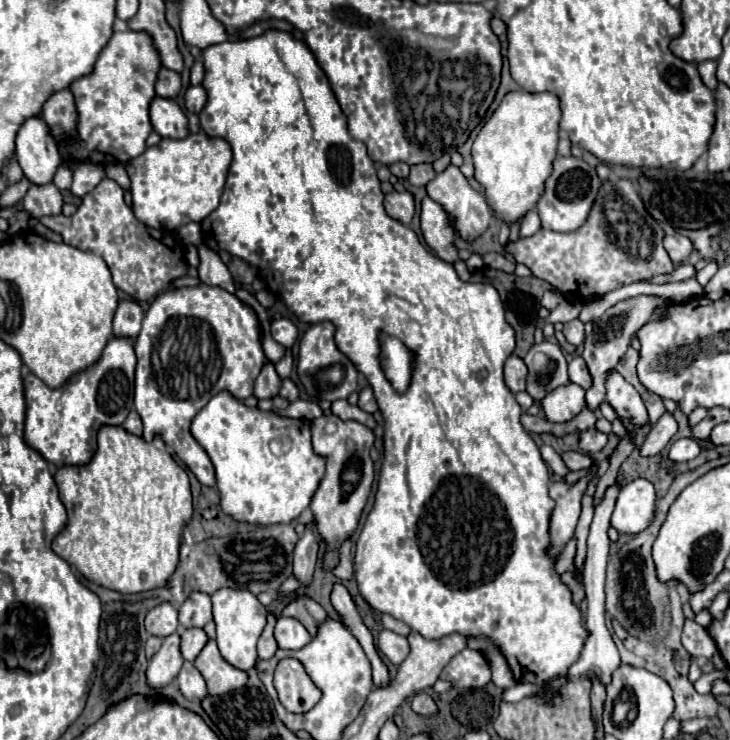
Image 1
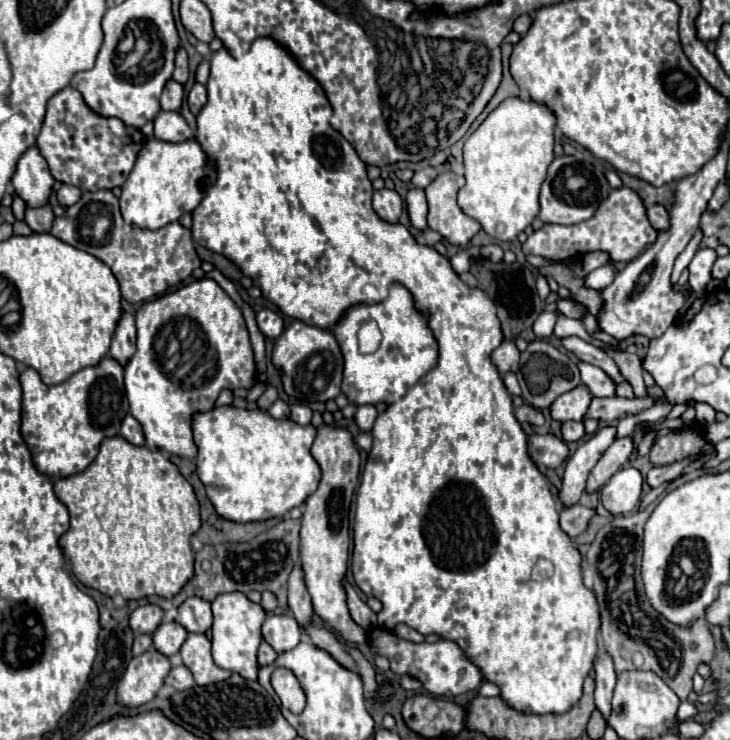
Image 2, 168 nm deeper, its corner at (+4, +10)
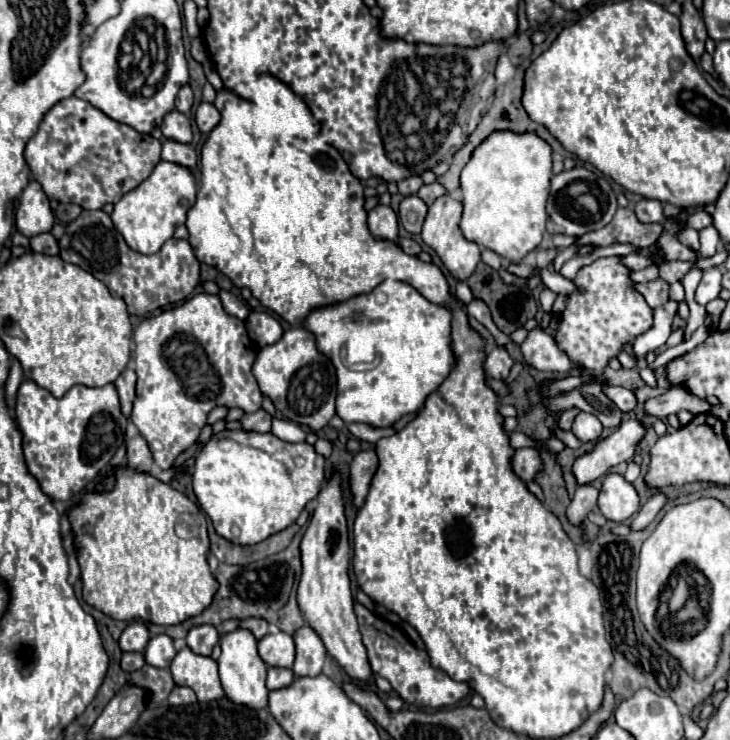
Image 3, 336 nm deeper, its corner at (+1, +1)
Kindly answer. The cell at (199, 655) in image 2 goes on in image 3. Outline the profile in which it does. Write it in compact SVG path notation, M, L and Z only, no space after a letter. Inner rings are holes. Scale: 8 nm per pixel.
M189 648L177 652L171 662L171 674L177 686L193 688L199 702L211 702L225 696L217 674L217 662L207 656L199 656Z

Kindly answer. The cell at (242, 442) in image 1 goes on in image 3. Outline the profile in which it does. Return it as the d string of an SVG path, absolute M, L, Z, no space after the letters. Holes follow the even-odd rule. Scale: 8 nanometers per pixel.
M225 430L213 436L207 446L199 452L193 466L193 494L203 508L203 512L211 518L215 532L225 540L241 546L253 546L263 542L265 538L277 534L291 526L305 504L313 500L325 476L325 458L315 452L307 442L289 444L269 434L245 434L243 430Z

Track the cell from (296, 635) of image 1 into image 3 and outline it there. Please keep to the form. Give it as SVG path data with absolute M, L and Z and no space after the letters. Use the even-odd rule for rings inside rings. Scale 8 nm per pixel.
M285 632L267 634L259 640L259 656L267 666L273 668L291 668L295 660L295 644L293 638Z

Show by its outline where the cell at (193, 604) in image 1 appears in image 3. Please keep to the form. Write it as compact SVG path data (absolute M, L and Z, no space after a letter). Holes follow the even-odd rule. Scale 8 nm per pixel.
M207 624L191 628L187 634L187 646L195 654L201 654L201 656L211 656L211 650L217 644L217 640L219 640L217 630L213 626L207 626Z

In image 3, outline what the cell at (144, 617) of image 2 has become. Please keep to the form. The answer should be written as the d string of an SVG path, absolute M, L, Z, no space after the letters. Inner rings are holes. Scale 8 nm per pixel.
M131 622L119 638L119 648L123 652L143 652L147 642L149 642L147 626L143 622Z

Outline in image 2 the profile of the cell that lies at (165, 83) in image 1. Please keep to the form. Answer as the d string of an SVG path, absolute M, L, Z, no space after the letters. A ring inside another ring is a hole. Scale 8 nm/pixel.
M170 79L166 85L164 85L164 91L162 91L162 97L160 97L160 105L162 109L168 109L168 111L178 111L180 105L182 105L182 97L184 97L184 89L178 81Z

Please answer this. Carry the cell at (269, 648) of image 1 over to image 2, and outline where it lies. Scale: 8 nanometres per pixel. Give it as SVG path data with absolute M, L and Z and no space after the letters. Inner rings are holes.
M262 639L260 647L258 647L258 663L260 663L260 665L270 665L270 663L274 663L276 655L278 655L278 653Z

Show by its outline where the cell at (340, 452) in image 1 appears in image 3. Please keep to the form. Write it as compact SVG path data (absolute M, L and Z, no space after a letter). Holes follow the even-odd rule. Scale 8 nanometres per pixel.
M331 478L327 486L317 496L319 506L315 508L307 532L301 540L301 560L303 574L297 590L297 604L305 622L317 632L327 654L345 670L345 674L355 682L373 684L373 670L367 660L367 650L361 642L357 628L357 618L353 612L353 594L349 582L349 538L347 538L347 520L341 500L339 478Z

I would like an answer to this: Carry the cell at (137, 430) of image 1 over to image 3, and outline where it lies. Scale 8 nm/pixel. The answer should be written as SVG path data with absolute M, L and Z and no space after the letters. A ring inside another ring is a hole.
M139 434L133 438L127 438L127 464L135 472L149 472L151 470L153 456L151 456L147 442Z

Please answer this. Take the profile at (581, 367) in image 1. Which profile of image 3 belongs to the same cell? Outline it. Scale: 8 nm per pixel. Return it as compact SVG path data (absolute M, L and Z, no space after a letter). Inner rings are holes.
M603 386L603 392L619 406L619 410L623 412L633 412L637 406L637 398L635 392L623 386Z

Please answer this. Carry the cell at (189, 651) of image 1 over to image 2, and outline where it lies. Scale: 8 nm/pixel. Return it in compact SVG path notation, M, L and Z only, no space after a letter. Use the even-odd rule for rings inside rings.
M170 621L170 623L162 623L156 633L154 633L154 647L164 653L164 655L174 655L180 651L182 643L186 641L188 637L188 631L176 623L176 621Z

